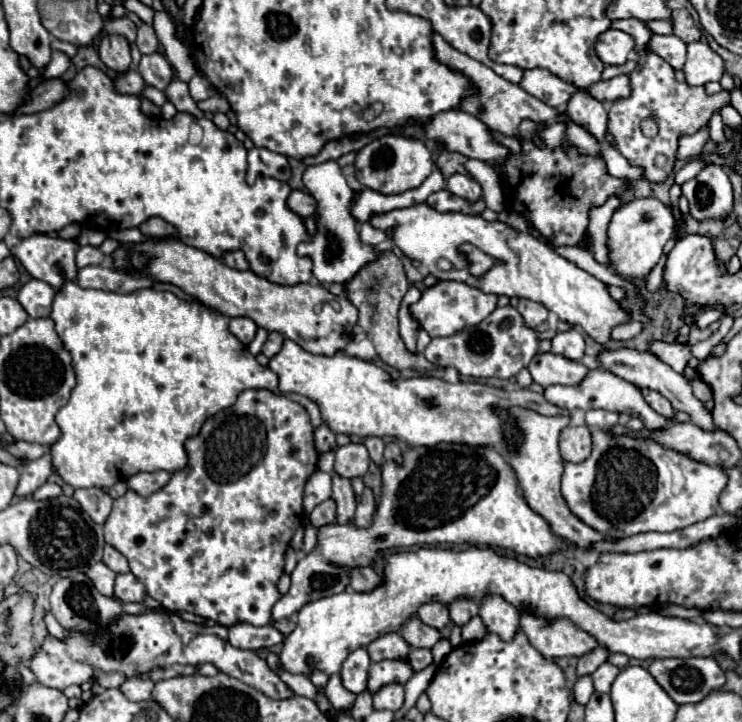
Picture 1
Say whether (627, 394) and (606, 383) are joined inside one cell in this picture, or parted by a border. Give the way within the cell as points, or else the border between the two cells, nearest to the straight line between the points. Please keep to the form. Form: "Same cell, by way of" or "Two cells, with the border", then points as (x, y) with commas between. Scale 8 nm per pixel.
Same cell, by way of (617, 389)

